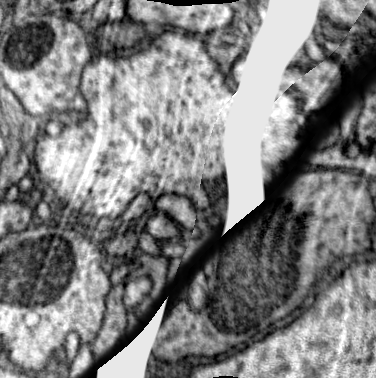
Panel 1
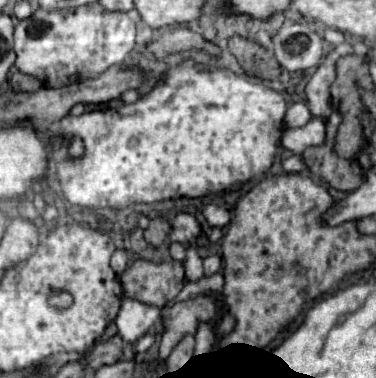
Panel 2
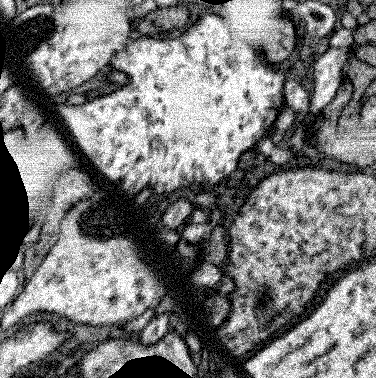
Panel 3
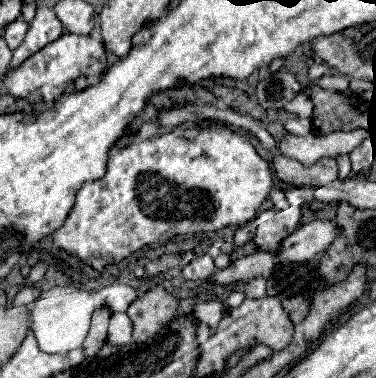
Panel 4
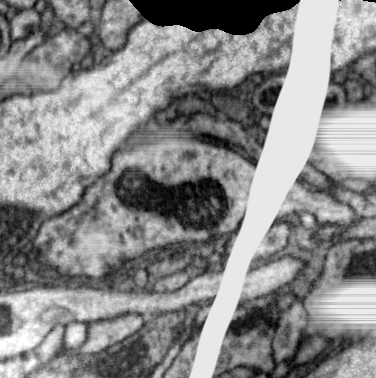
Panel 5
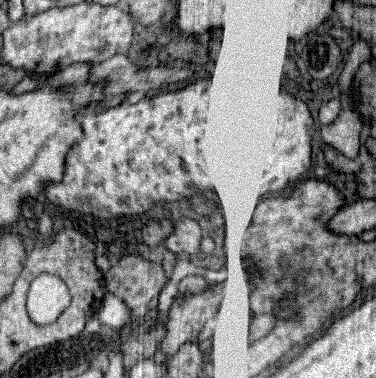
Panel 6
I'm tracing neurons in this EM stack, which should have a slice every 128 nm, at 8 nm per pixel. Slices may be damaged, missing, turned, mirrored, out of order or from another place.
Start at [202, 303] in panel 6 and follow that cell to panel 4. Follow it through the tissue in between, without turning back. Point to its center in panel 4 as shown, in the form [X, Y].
[264, 321]

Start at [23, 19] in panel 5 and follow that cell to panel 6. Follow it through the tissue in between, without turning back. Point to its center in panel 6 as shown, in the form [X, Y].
[16, 11]

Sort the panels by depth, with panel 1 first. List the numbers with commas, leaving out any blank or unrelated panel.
1, 3, 2, 6, 4, 5

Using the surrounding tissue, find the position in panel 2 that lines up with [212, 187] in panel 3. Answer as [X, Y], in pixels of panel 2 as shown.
[207, 197]

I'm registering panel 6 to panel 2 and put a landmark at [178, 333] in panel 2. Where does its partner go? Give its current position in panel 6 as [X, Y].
[162, 330]

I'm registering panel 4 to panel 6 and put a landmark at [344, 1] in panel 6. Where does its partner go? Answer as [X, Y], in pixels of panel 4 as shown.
[298, 26]

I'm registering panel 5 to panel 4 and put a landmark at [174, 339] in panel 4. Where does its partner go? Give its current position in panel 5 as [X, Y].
[136, 348]

